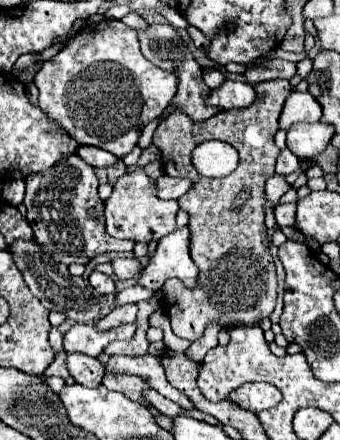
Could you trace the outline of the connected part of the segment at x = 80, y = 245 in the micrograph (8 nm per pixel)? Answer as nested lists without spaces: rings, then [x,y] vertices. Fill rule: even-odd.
[[[68,155],[54,167],[28,175],[24,205],[28,209],[26,219],[34,231],[34,239],[54,261],[70,265],[84,263],[84,259],[88,261],[100,253],[133,251],[135,242],[114,239],[106,233],[104,203],[98,197],[98,177],[94,167],[78,155]]]

